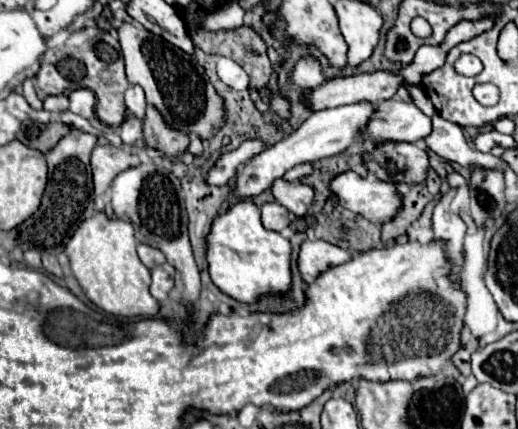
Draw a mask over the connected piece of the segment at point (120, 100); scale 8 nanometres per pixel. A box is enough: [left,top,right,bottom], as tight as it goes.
[34,38,128,126]

